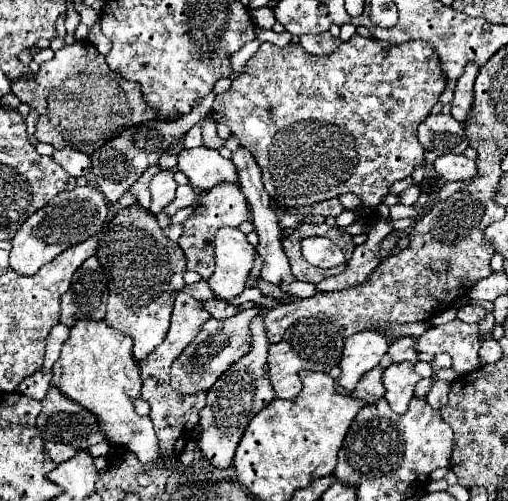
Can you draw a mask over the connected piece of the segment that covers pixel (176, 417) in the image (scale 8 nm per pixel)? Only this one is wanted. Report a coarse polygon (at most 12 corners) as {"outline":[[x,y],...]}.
{"outline":[[176,293],[166,339],[142,361],[142,399],[162,453],[178,457],[208,391],[180,395],[172,361],[210,319]]}

